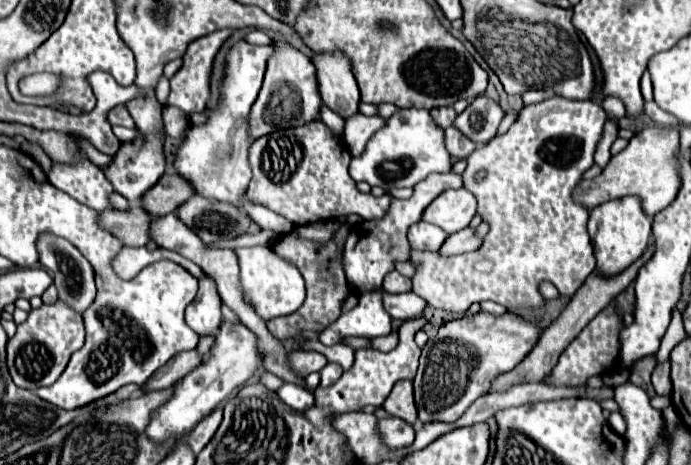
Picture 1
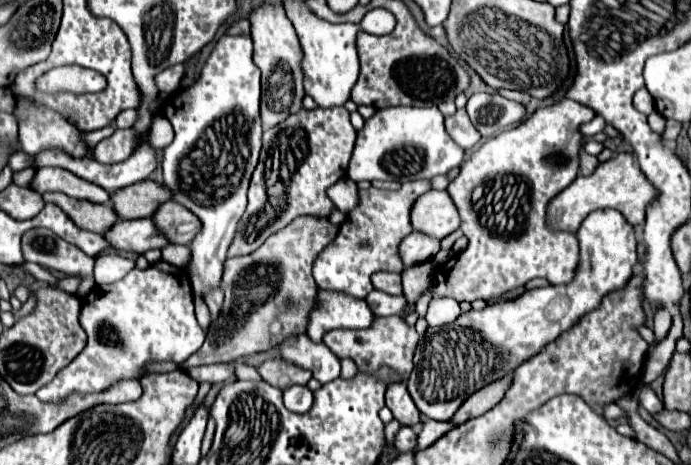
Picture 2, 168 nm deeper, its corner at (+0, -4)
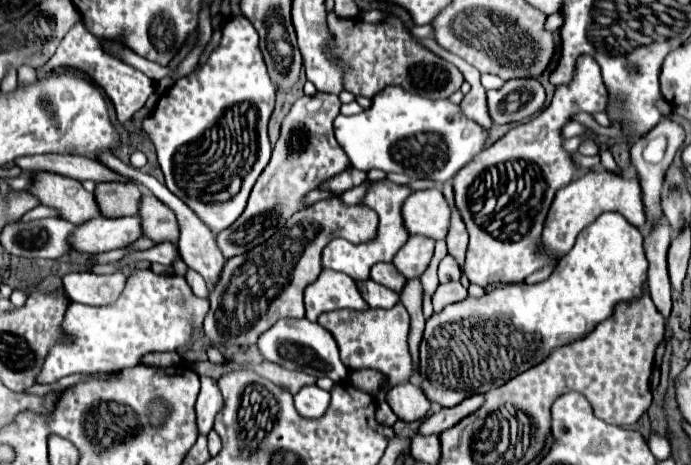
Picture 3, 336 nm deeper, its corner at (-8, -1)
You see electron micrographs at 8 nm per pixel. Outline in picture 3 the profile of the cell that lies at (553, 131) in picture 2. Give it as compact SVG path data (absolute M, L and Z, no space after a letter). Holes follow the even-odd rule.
M578 56L570 84L558 86L546 110L536 118L514 126L492 146L484 148L454 178L456 208L470 234L464 272L470 282L488 288L492 284L524 282L524 278L542 266L556 264L540 246L542 224L554 200L554 194L572 182L574 162L562 148L560 128L576 112L604 112L608 90L600 76L600 66L592 56ZM514 162L514 180L498 174L498 166Z

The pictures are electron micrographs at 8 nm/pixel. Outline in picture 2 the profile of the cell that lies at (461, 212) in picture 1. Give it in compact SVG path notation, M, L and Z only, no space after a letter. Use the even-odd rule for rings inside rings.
M428 191L412 207L412 227L430 237L444 239L460 227L460 213L448 191Z

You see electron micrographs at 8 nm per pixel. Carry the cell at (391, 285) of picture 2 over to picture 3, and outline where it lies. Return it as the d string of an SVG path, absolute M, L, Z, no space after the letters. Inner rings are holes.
M384 262L372 266L370 278L374 282L378 282L378 284L384 284L386 288L390 288L390 290L394 290L398 294L402 292L402 288L406 284L406 278L402 278L402 274L394 266L392 264L384 264Z

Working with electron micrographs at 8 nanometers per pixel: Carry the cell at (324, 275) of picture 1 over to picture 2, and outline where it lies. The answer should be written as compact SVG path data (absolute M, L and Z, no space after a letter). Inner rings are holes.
M298 217L292 221L288 227L278 231L276 235L270 235L262 247L258 247L254 253L242 255L242 257L232 257L224 263L224 309L222 315L212 321L204 345L188 357L184 363L178 367L182 371L198 365L212 365L212 363L228 363L236 361L240 357L248 357L252 353L268 351L286 341L292 335L304 335L308 327L308 317L312 309L316 309L318 303L318 285L312 277L312 265L316 257L334 241L338 233L338 227L330 225L328 219L316 219L316 217Z

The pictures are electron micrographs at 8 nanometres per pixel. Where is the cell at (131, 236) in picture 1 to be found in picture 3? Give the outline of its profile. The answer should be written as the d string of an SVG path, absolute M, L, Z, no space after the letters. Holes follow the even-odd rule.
M38 170L36 182L32 182L32 190L28 192L36 196L42 206L58 210L64 220L76 226L100 216L94 196L84 190L82 182L64 178L62 174L44 174Z

